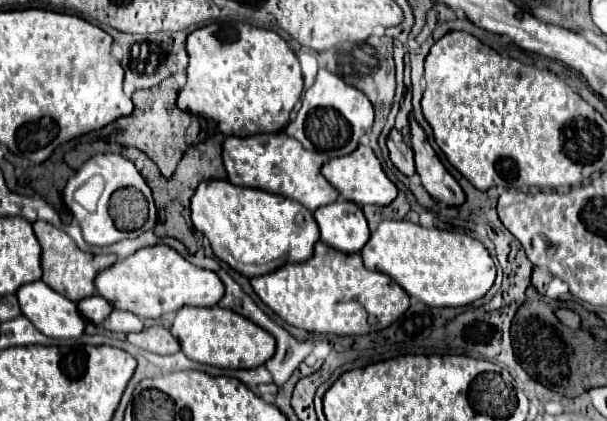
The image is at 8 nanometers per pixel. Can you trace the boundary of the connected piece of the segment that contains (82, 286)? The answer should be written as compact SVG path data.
M47 221L33 223L33 231L35 231L35 235L39 239L39 245L43 249L43 253L41 253L43 277L41 279L51 289L55 289L57 293L61 293L63 297L69 297L75 303L81 301L81 299L85 299L85 297L89 297L89 295L93 295L95 293L95 283L93 281L97 277L97 269L93 265L93 257L115 257L115 255L113 253L109 253L109 255L91 255L91 253L85 253L85 251L81 251L73 243L73 239L67 233L63 233L61 229L53 227Z

